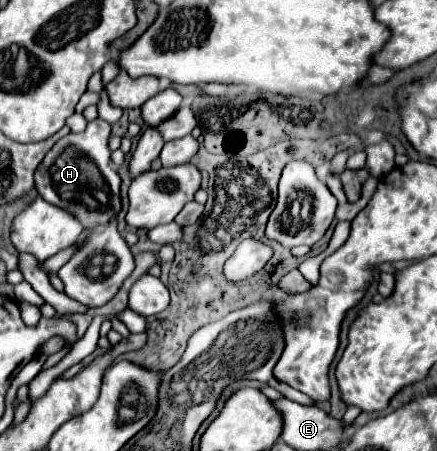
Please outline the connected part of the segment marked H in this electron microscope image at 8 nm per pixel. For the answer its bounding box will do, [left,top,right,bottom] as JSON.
[34,118,122,232]

